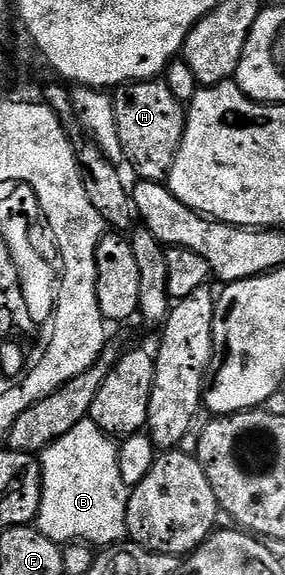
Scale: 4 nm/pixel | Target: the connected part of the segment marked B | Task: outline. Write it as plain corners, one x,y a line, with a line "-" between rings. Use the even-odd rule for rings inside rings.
90,417
73,425
65,437
41,452
43,488
37,530
60,545
90,545
95,549
124,542
127,534
129,488
121,477
119,443

